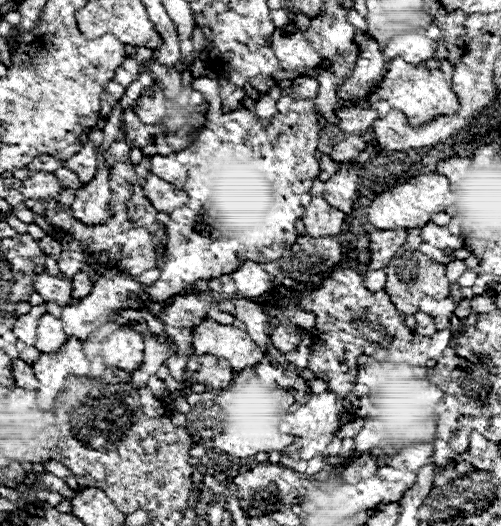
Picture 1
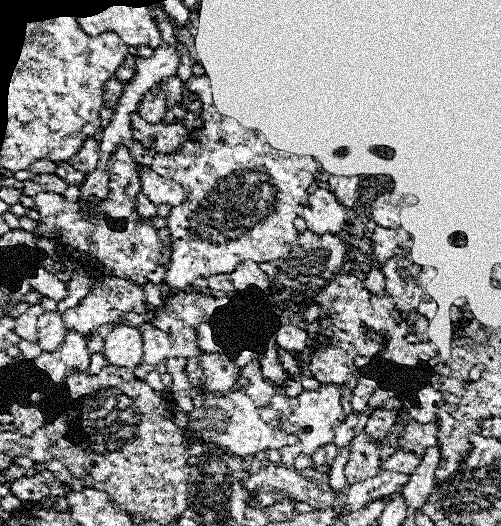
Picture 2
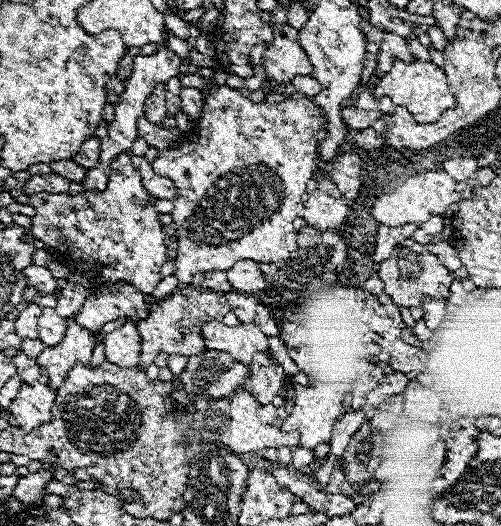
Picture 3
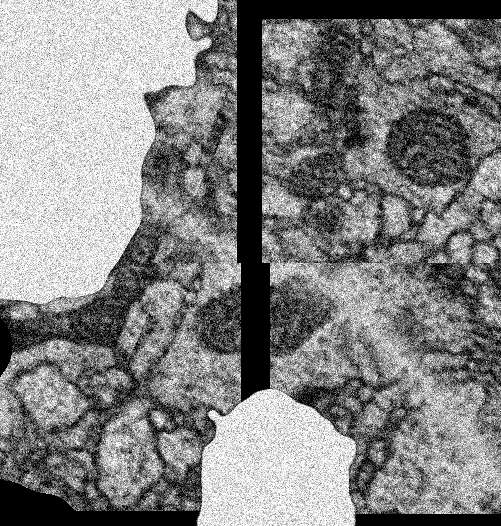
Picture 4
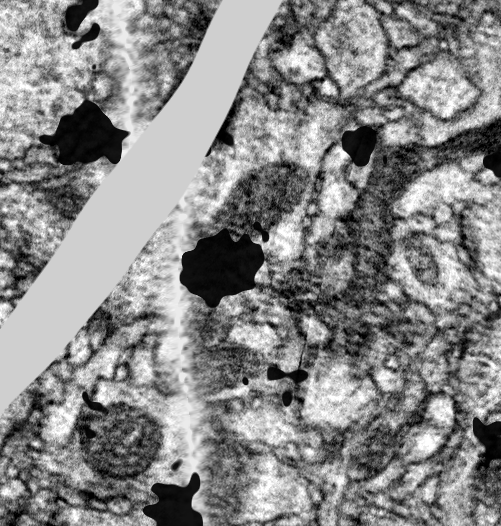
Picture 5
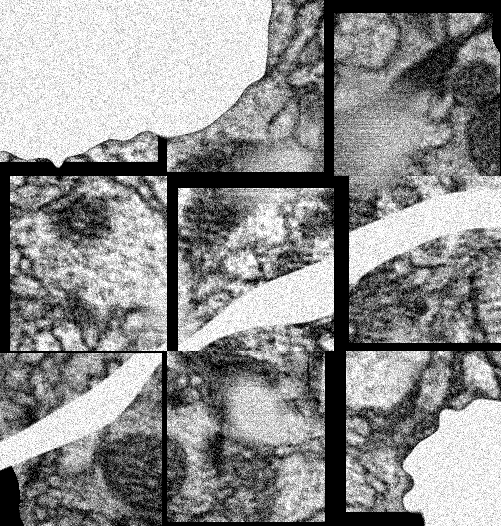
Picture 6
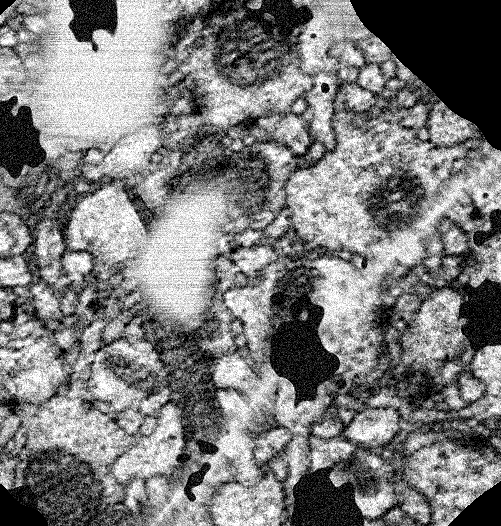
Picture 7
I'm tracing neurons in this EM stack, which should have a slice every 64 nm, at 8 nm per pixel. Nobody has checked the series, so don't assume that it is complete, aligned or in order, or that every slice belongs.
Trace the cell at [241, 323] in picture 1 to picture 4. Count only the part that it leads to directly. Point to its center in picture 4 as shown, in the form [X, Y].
[266, 239]

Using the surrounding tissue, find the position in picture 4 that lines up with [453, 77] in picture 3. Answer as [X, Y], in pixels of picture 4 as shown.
[16, 401]

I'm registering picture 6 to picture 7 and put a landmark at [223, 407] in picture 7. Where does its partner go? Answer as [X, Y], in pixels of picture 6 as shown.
[318, 133]

